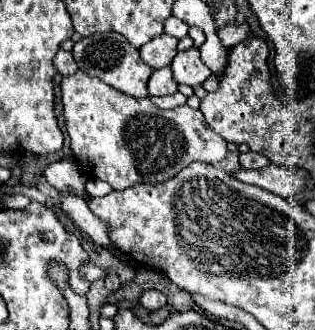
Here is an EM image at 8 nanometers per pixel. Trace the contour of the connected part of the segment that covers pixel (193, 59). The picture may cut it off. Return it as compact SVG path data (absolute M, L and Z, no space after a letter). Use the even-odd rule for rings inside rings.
M195 48L179 52L177 58L173 60L171 68L173 68L173 76L175 76L177 84L187 84L191 88L201 86L211 76L211 70L201 62L199 50L195 50Z

